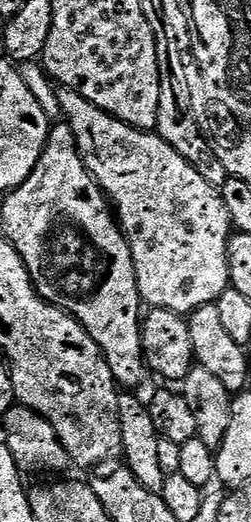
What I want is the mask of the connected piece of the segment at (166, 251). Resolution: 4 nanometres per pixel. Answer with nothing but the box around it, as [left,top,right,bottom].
[58,88,232,315]

